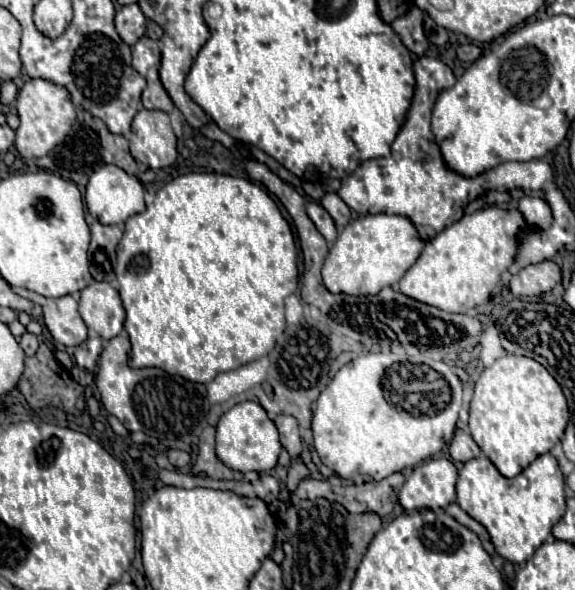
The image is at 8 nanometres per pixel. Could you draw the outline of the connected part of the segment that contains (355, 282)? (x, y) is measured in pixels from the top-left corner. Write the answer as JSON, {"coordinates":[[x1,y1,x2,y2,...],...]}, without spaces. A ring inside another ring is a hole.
{"coordinates":[[377,213,377,215,363,215,355,221,351,221,337,237,333,247,329,249,329,255,323,265,323,283,331,293,347,293,347,295,375,295,383,287,391,287,397,283,403,273,417,261,417,257,423,251,423,239,419,237,415,225,403,217,403,215,387,215,387,213]]}

